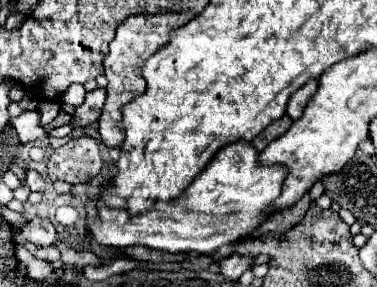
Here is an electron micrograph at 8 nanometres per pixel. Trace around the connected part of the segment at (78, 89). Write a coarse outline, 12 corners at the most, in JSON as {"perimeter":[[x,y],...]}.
{"perimeter":[[72,83],[62,93],[62,103],[78,107],[84,101],[84,87]]}

